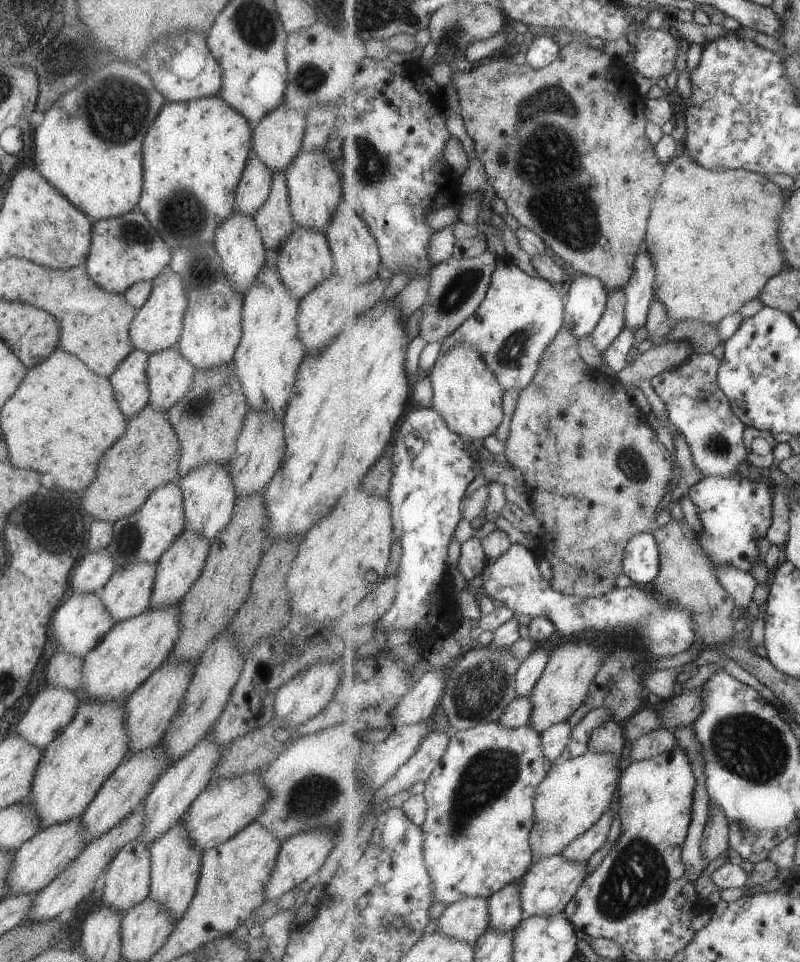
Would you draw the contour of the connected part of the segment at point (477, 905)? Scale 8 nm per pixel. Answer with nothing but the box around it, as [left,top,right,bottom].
[437,896,490,946]

